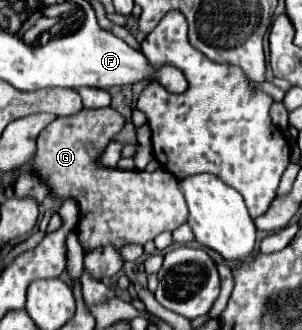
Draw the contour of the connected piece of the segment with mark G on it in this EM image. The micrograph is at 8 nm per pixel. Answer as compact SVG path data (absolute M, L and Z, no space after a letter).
M111 107L105 109L81 109L81 113L75 113L73 117L59 117L53 121L37 139L37 153L35 159L21 167L19 171L25 171L29 167L37 169L41 179L45 179L51 187L51 191L63 201L65 197L75 197L81 209L81 219L79 219L79 241L85 247L85 251L105 247L105 245L115 245L117 249L125 243L139 243L145 245L151 241L155 235L161 231L173 231L179 225L187 221L187 205L183 199L183 193L177 185L177 179L167 173L162 167L154 172L146 170L123 170L109 169L99 165L99 157L107 143L113 139L115 133L119 133L125 125L125 117L117 113Z

